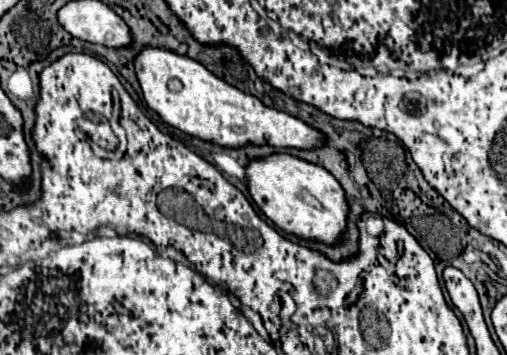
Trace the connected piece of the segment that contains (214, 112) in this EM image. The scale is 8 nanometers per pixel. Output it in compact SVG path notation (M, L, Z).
M144 45L134 57L134 71L148 107L156 111L168 125L192 137L222 147L242 147L252 141L258 145L268 143L272 147L312 149L322 143L320 131L308 127L288 113L266 107L260 99L242 93L210 73L202 63L180 53L172 53L170 49Z

